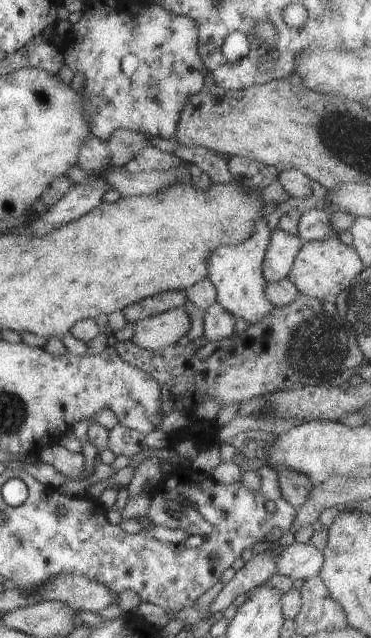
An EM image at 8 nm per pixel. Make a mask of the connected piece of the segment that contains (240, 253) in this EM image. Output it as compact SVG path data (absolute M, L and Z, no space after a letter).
M265 216L260 217L260 223L259 228L255 229L246 241L235 246L218 246L206 258L208 279L216 288L216 302L236 319L246 319L249 325L258 323L274 309L264 293L267 282L262 271L272 231Z

